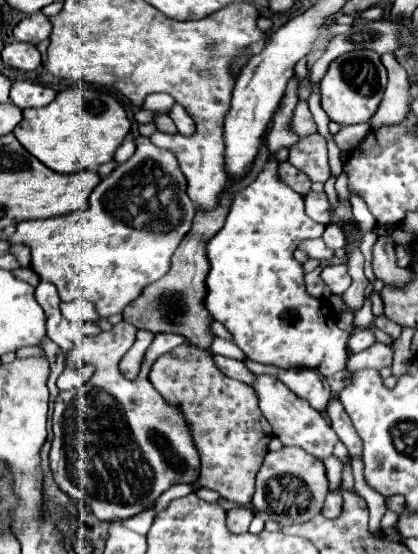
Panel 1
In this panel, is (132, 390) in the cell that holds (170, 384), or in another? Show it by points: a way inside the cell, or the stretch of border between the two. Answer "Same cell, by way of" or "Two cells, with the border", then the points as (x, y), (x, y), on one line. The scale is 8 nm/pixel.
Two cells, with the border (158, 359), (152, 365), (149, 374), (150, 381), (160, 392), (160, 395), (164, 397), (165, 402), (171, 403), (171, 406), (181, 407), (182, 410)

